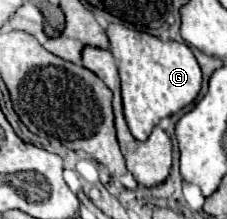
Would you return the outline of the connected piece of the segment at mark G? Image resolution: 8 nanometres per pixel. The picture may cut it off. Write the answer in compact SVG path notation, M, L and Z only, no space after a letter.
M110 24L106 34L122 80L122 102L128 128L136 140L146 140L162 118L180 112L196 100L202 88L202 70L186 44L164 42L120 24Z

